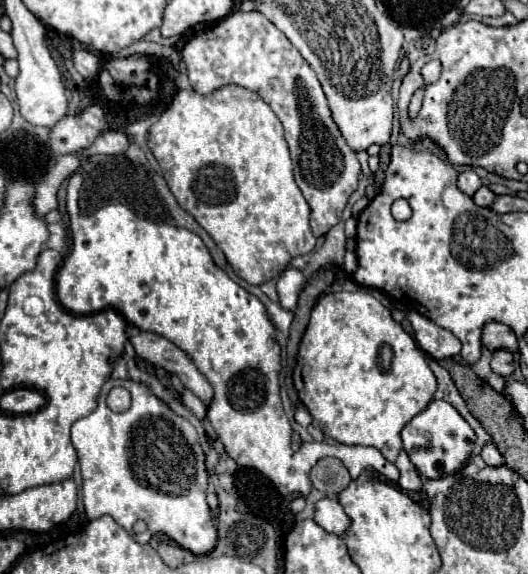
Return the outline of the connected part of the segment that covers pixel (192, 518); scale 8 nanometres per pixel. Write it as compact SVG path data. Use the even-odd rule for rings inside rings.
M107 379L97 397L97 407L91 415L79 419L71 427L71 443L77 451L81 477L83 477L83 505L89 519L97 519L101 515L111 515L131 537L139 543L147 543L141 535L133 533L135 521L143 519L147 523L147 533L165 533L179 547L191 551L193 555L207 555L215 547L217 527L213 525L211 509L205 499L207 491L207 467L205 453L199 445L199 437L195 427L175 411L171 411L145 383L133 379ZM113 387L125 387L131 393L131 409L125 413L113 413L105 405L105 397Z

